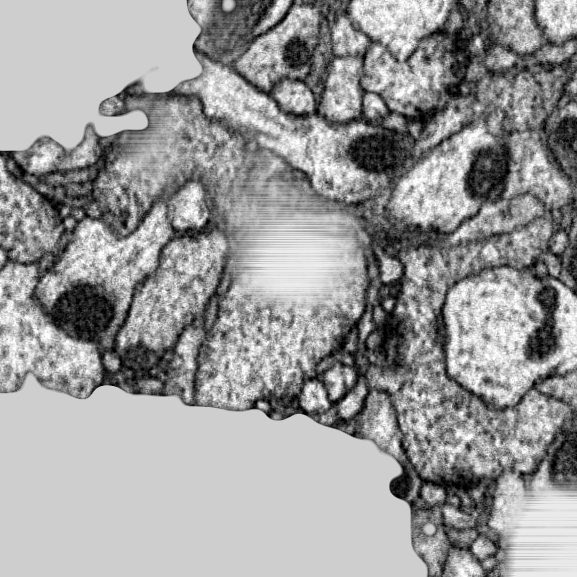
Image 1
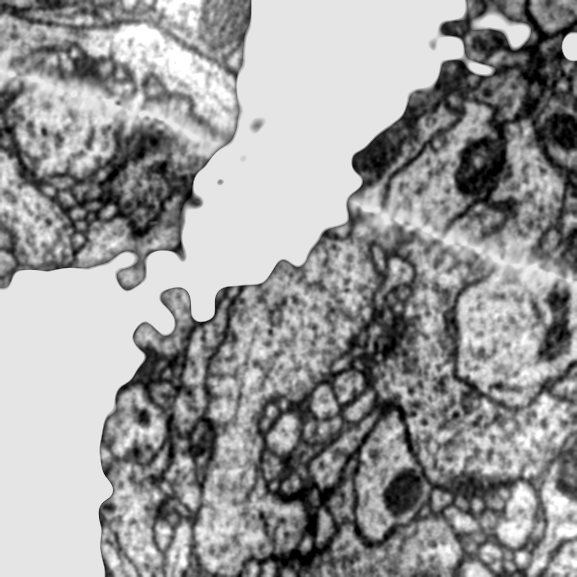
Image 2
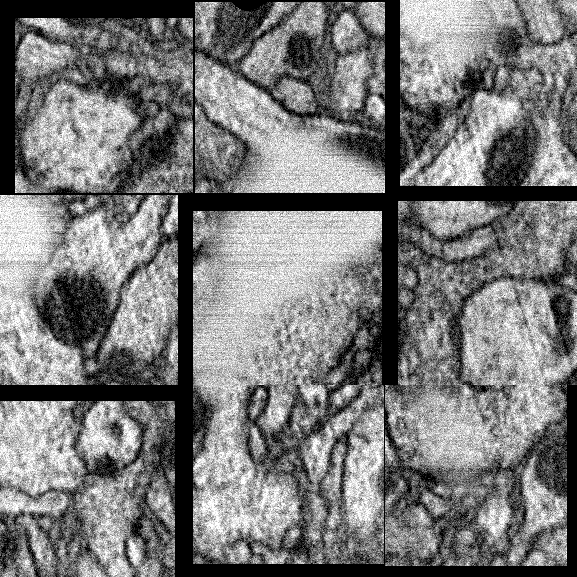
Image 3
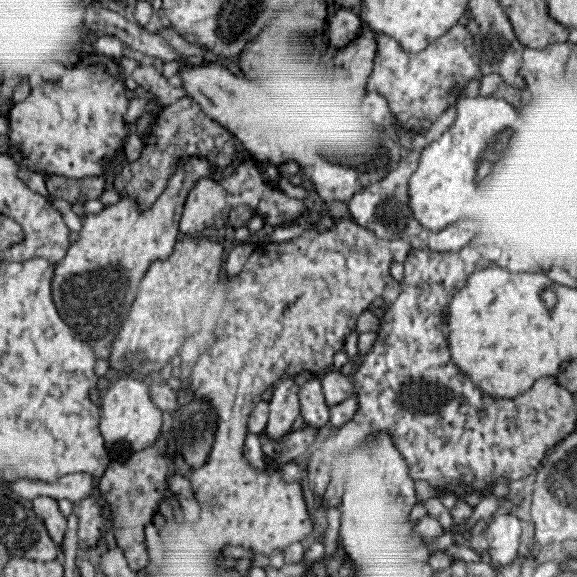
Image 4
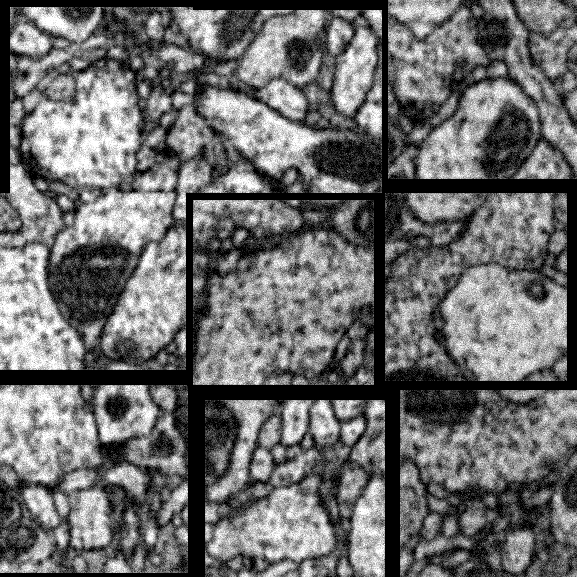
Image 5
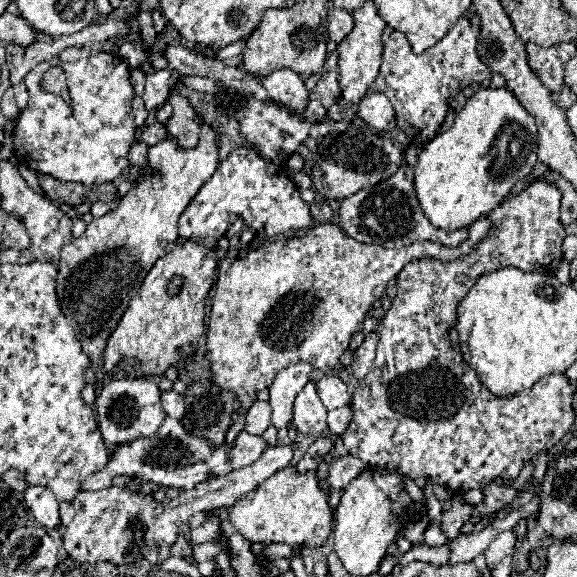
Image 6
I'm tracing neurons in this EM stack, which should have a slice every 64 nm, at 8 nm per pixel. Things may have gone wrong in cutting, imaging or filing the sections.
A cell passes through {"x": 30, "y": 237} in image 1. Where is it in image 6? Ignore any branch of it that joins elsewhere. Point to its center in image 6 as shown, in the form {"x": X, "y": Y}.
{"x": 50, "y": 230}

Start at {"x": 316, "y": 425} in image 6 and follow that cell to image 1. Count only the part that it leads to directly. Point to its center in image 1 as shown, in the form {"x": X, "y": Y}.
{"x": 313, "y": 398}

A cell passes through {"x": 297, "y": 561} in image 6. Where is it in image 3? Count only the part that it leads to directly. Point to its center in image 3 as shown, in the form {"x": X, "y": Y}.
{"x": 294, "y": 537}

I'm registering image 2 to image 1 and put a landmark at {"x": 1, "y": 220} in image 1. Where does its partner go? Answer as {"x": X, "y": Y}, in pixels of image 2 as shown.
{"x": 11, "y": 223}

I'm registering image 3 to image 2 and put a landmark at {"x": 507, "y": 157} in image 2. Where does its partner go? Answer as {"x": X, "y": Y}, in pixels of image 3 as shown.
{"x": 532, "y": 153}

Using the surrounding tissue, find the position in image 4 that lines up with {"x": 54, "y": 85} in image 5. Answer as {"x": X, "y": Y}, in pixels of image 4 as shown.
{"x": 45, "y": 78}

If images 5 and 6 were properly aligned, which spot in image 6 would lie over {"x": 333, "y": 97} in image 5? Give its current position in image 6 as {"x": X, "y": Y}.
{"x": 336, "y": 87}

